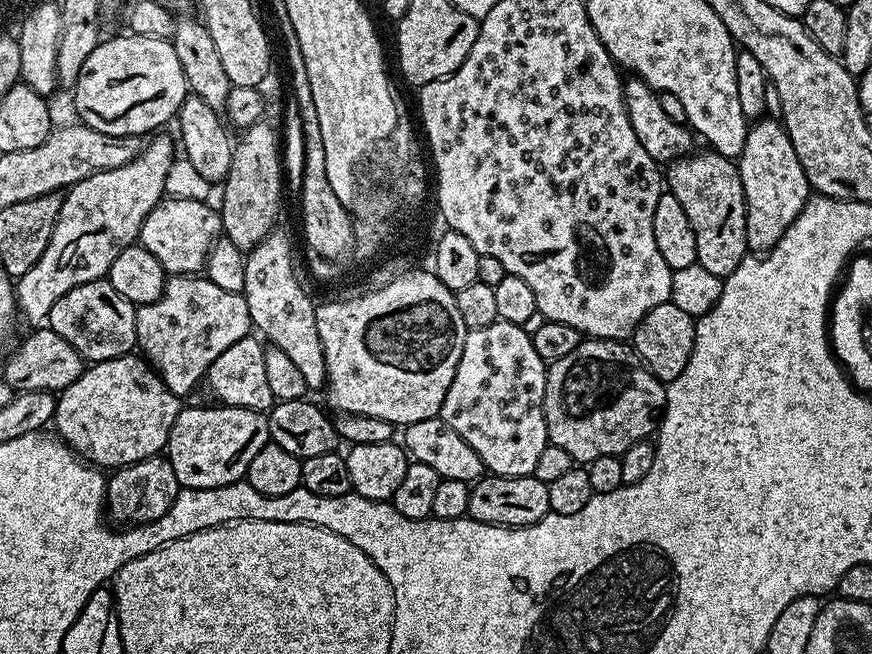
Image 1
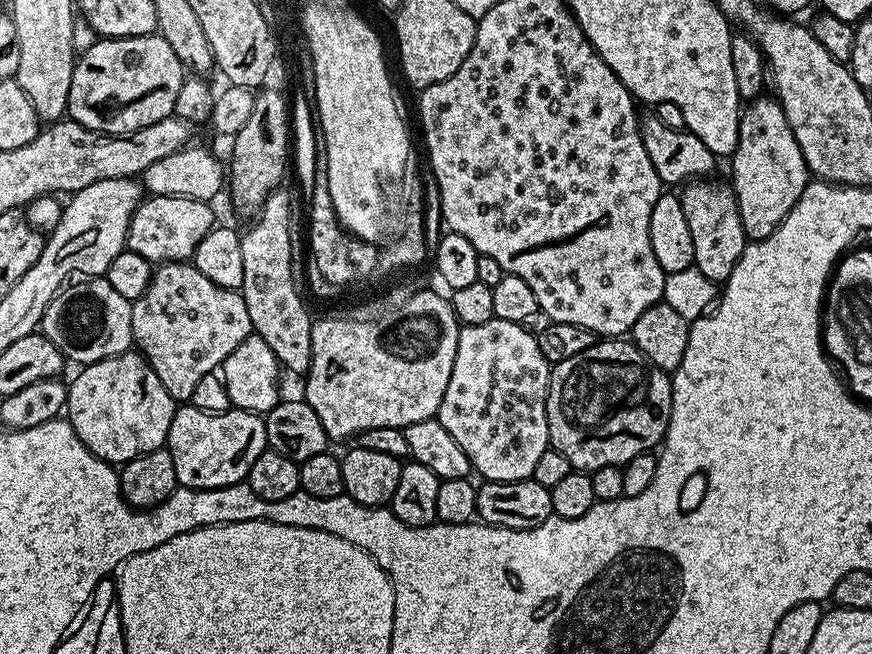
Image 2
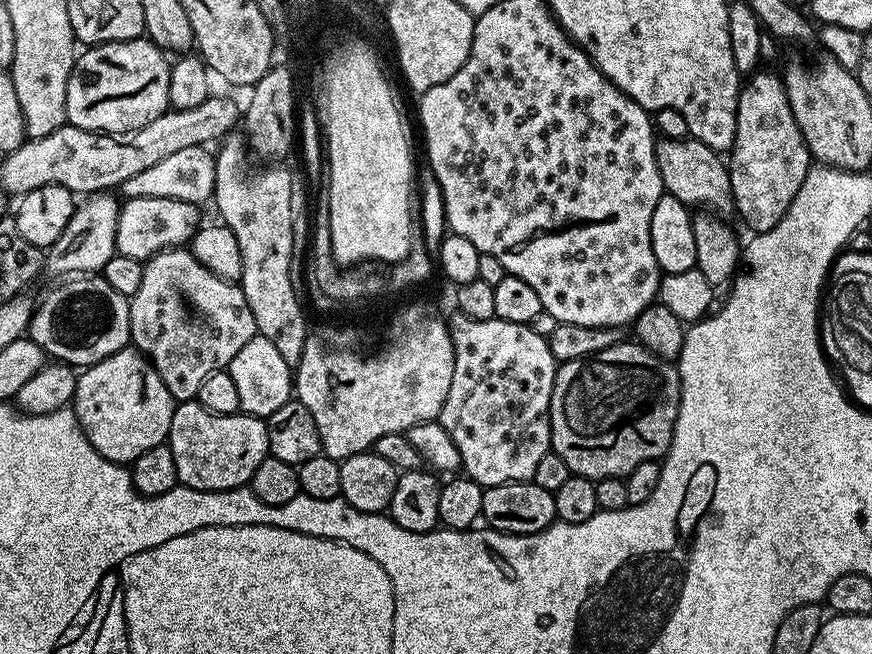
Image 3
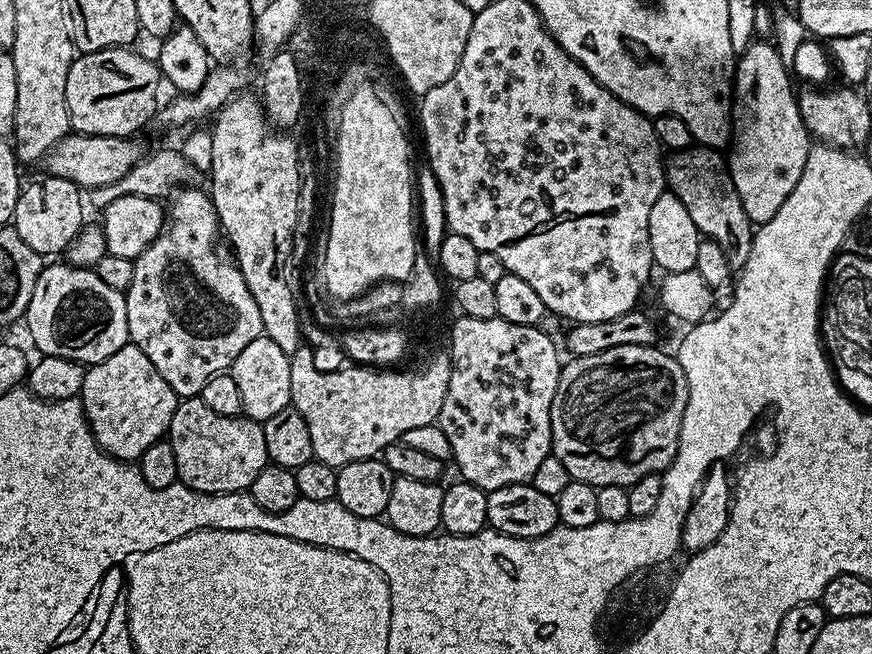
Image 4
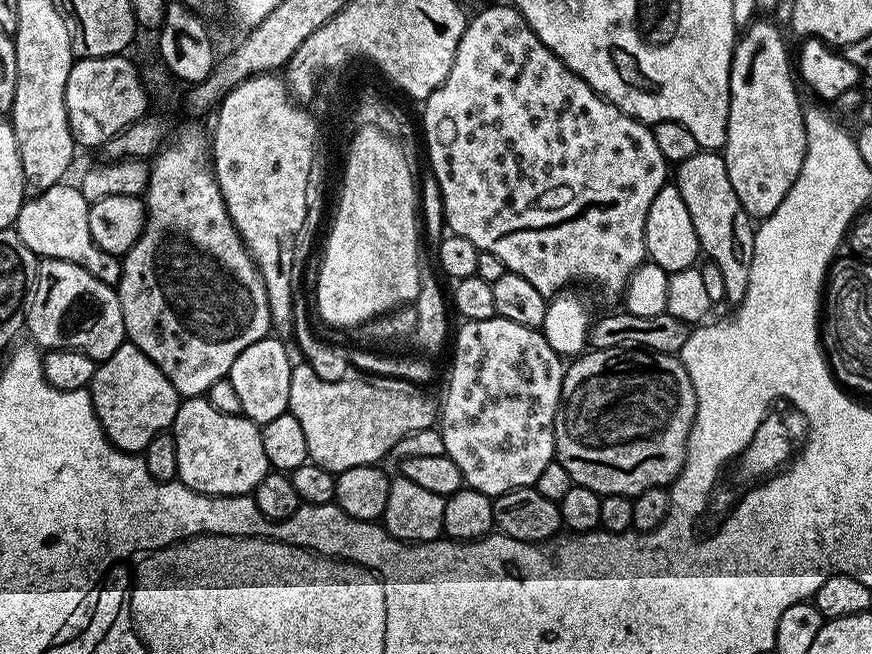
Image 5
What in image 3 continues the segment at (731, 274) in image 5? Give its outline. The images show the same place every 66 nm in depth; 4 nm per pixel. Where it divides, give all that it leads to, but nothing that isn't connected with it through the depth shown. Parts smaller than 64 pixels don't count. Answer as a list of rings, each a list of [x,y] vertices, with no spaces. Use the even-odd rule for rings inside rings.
[[[685,138],[682,140],[656,141],[656,161],[658,174],[662,174],[664,191],[669,196],[678,198],[678,202],[695,206],[697,209],[707,210],[721,218],[733,215],[732,183],[725,157],[706,146],[700,140]]]

